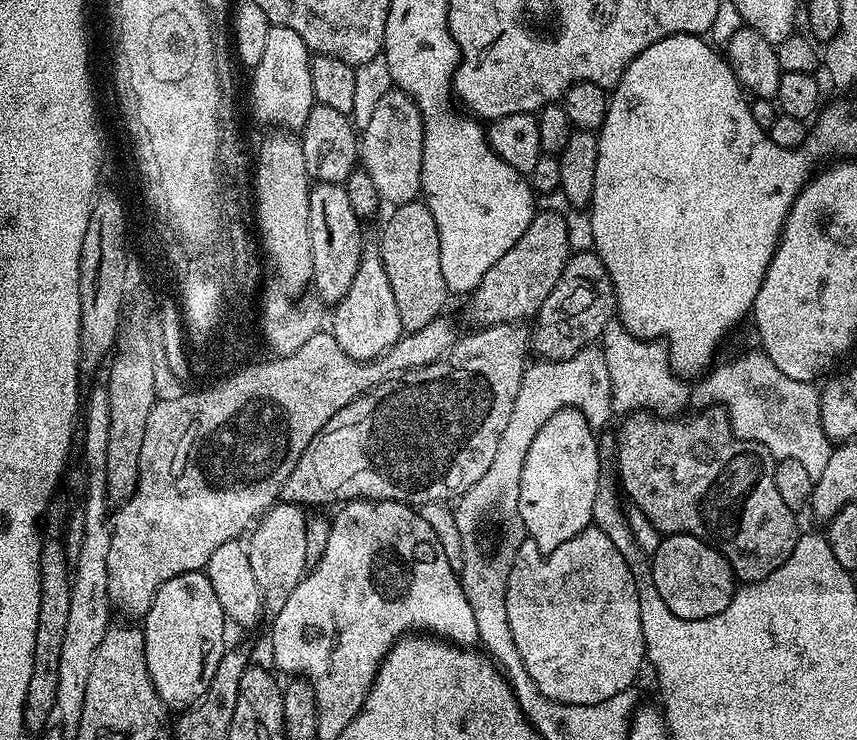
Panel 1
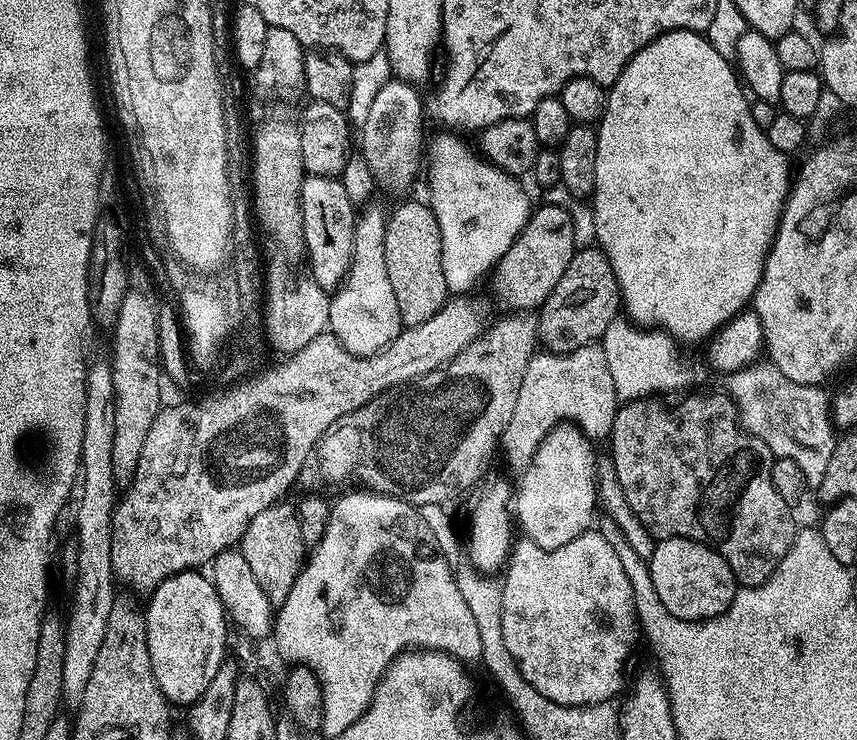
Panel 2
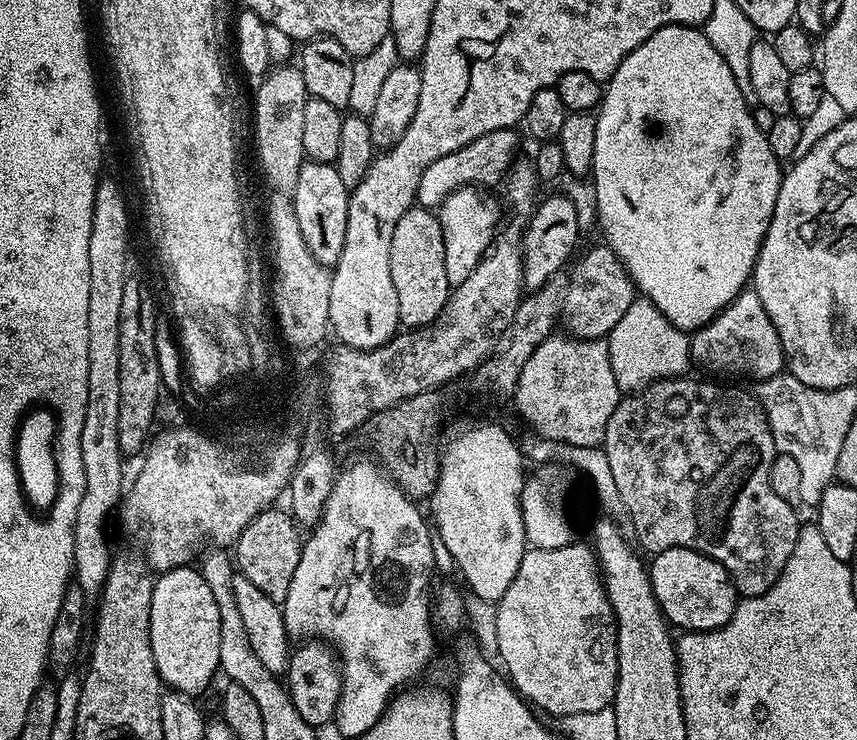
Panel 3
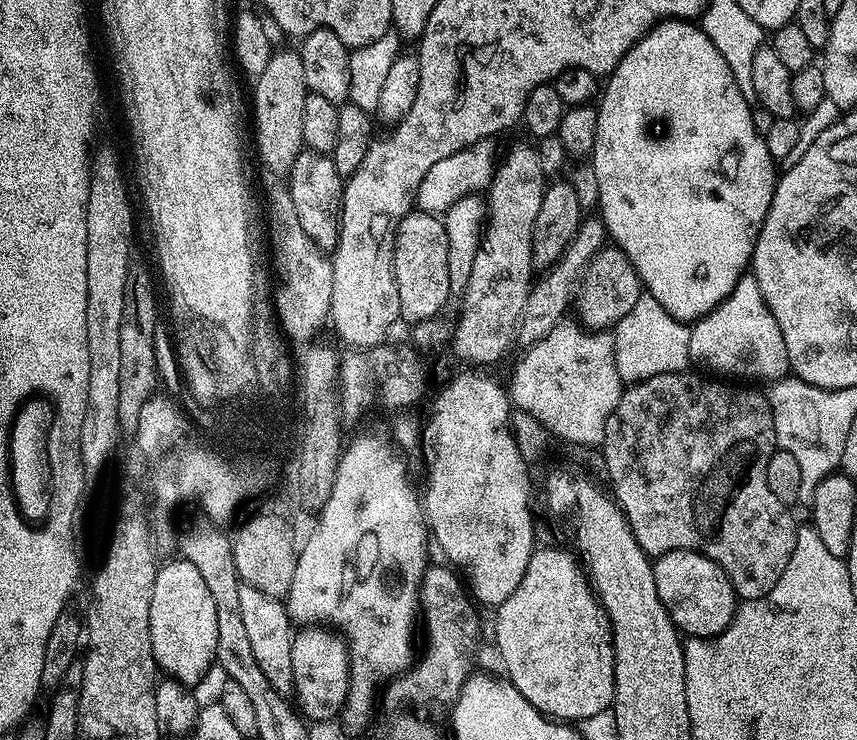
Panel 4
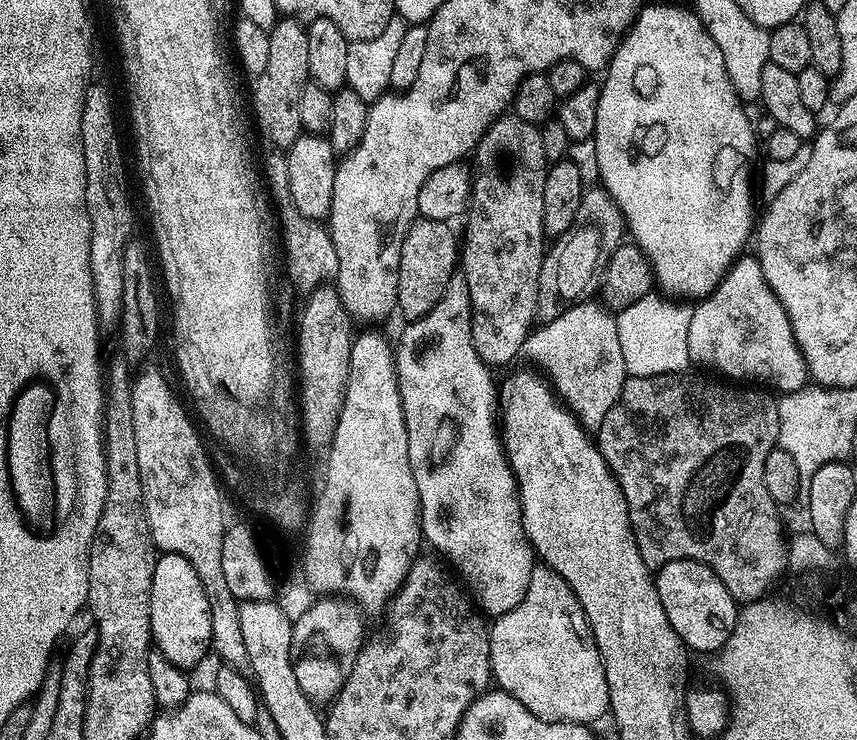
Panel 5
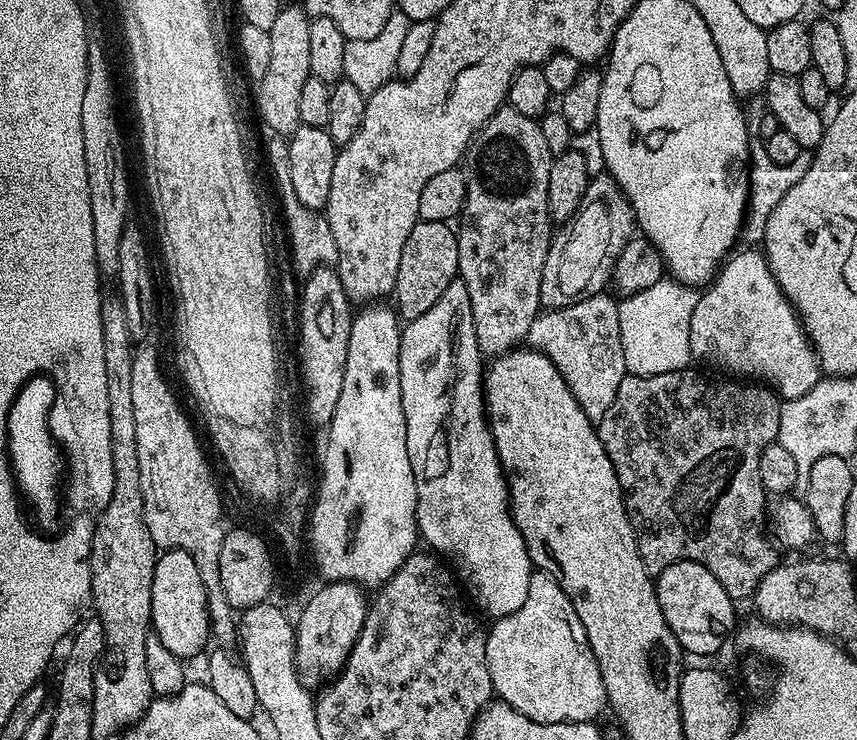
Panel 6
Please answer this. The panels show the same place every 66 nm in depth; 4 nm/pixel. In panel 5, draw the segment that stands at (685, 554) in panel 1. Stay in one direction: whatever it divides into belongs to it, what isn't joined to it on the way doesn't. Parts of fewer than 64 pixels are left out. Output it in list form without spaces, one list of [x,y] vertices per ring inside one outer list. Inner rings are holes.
[[[675,560],[658,569],[654,579],[662,610],[666,610],[666,618],[670,618],[670,626],[674,626],[685,648],[693,653],[719,652],[736,625],[738,601],[722,586],[718,574],[697,560]]]

